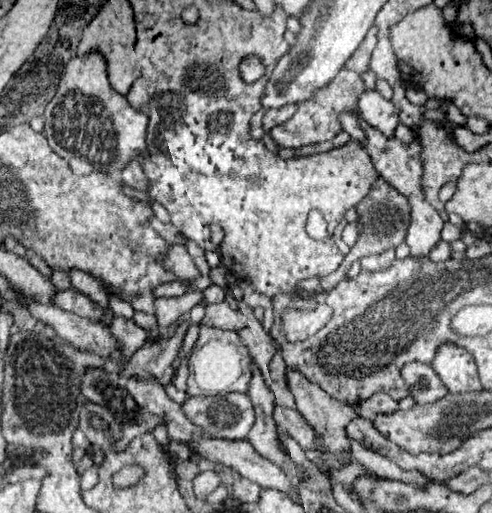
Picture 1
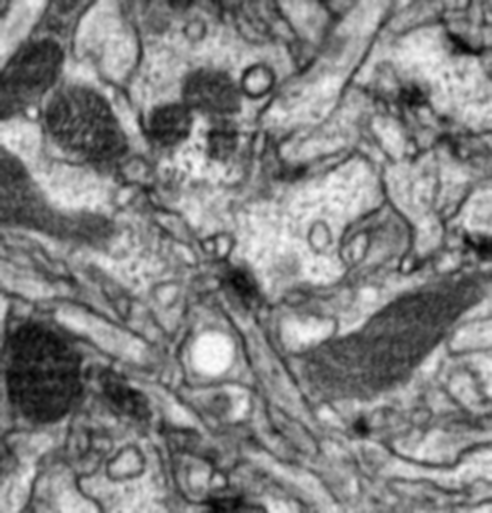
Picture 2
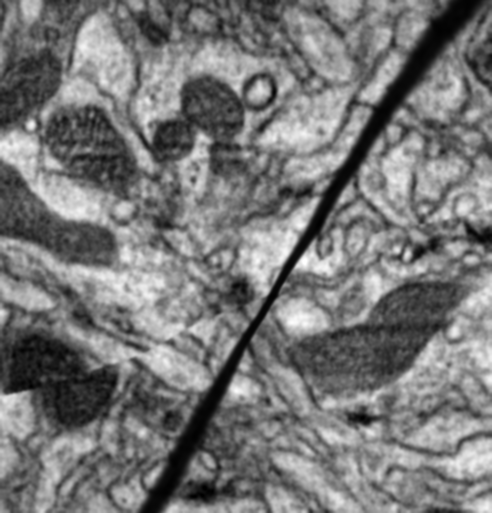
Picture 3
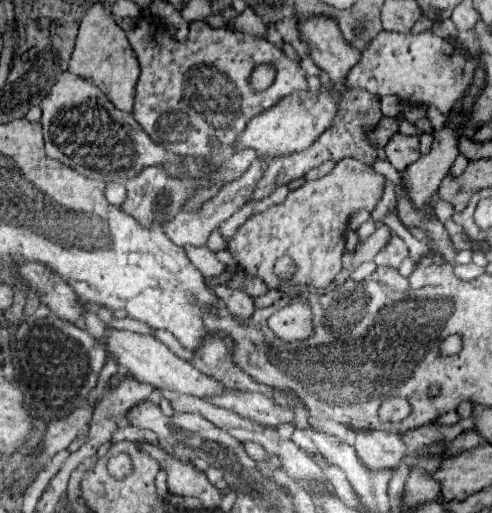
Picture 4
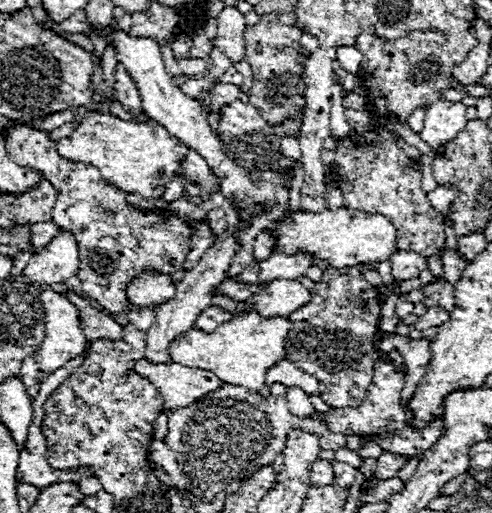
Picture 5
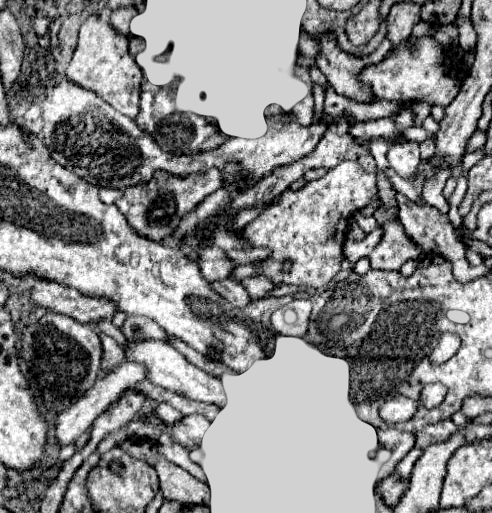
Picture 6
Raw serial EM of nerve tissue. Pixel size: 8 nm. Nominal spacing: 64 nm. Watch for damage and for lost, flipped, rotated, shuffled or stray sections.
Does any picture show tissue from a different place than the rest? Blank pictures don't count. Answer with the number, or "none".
5

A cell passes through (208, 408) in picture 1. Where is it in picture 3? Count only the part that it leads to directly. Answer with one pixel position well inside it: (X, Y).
(239, 390)

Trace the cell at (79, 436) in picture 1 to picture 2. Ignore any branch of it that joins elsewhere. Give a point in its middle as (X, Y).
(75, 457)

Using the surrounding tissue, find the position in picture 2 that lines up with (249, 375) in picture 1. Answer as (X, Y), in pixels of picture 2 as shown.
(244, 362)

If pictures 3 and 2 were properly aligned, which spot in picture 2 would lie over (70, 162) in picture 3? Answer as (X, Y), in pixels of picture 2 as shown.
(71, 150)

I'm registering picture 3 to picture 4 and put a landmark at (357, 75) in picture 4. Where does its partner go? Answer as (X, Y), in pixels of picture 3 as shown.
(364, 92)

